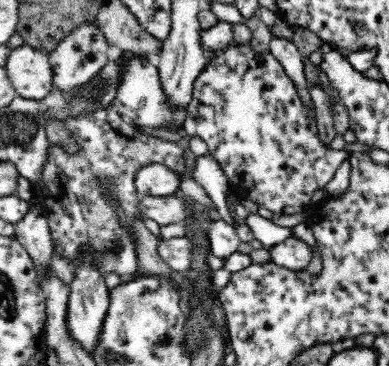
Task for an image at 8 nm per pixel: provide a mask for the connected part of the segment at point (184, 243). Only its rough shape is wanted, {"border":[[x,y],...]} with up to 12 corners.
{"border":[[189,236],[160,240],[157,252],[175,273],[191,270]]}

